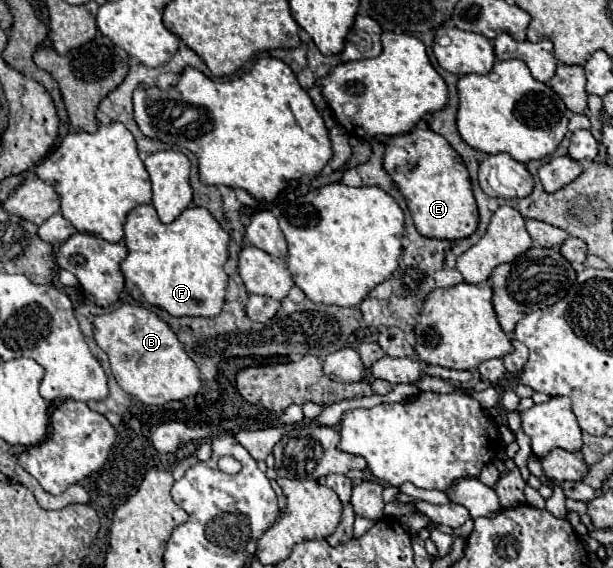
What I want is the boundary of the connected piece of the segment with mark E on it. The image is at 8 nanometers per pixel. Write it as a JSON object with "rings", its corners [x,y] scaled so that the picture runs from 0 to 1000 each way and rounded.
{"rings":[[[675,227],[662,238],[636,241],[626,255],[626,301],[633,301],[662,350],[685,414],[734,424],[767,417],[780,400],[780,364],[763,298],[734,252],[701,227]]]}

